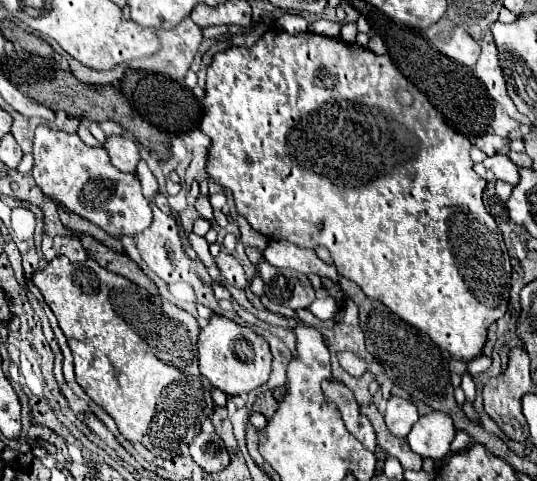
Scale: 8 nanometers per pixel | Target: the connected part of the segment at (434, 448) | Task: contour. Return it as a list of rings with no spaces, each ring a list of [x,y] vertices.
[[[430,412],[426,416],[420,416],[418,422],[412,426],[410,434],[406,436],[410,448],[432,460],[440,460],[450,452],[450,442],[454,438],[456,430],[452,426],[452,418],[448,414]]]

